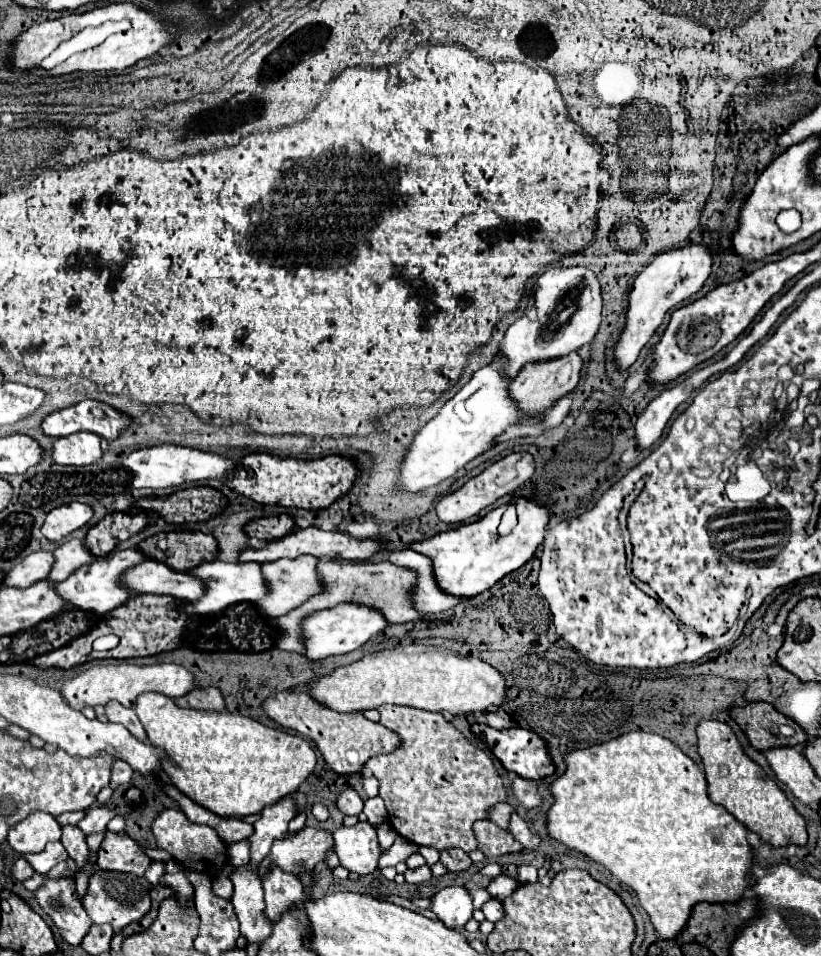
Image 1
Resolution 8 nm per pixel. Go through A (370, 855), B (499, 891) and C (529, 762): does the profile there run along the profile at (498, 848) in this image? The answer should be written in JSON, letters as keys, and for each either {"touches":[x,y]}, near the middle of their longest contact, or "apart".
{"A":"apart","B":"apart","C":"apart"}

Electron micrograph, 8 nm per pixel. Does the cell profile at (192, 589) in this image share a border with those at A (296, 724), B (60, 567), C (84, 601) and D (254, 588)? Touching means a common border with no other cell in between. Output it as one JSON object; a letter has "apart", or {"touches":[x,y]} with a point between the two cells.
{"A":"apart","B":"apart","C":{"touches":[125,572]},"D":{"touches":[206,587]}}

